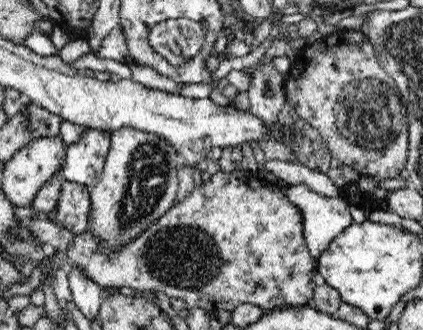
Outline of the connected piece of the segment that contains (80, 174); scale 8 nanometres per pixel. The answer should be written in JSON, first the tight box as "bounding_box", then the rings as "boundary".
{"bounding_box":[64,129,110,187],"boundary":[[[98,129],[86,130],[84,137],[68,147],[64,180],[93,187],[102,174],[103,164],[110,148],[109,132]]]}

